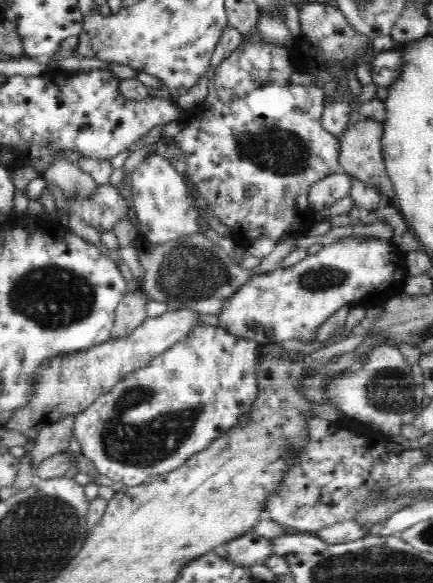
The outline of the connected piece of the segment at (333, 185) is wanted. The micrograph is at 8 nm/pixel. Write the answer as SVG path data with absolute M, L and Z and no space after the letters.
M346 174L329 175L310 186L307 198L313 213L326 212L336 201L348 197L352 178Z

